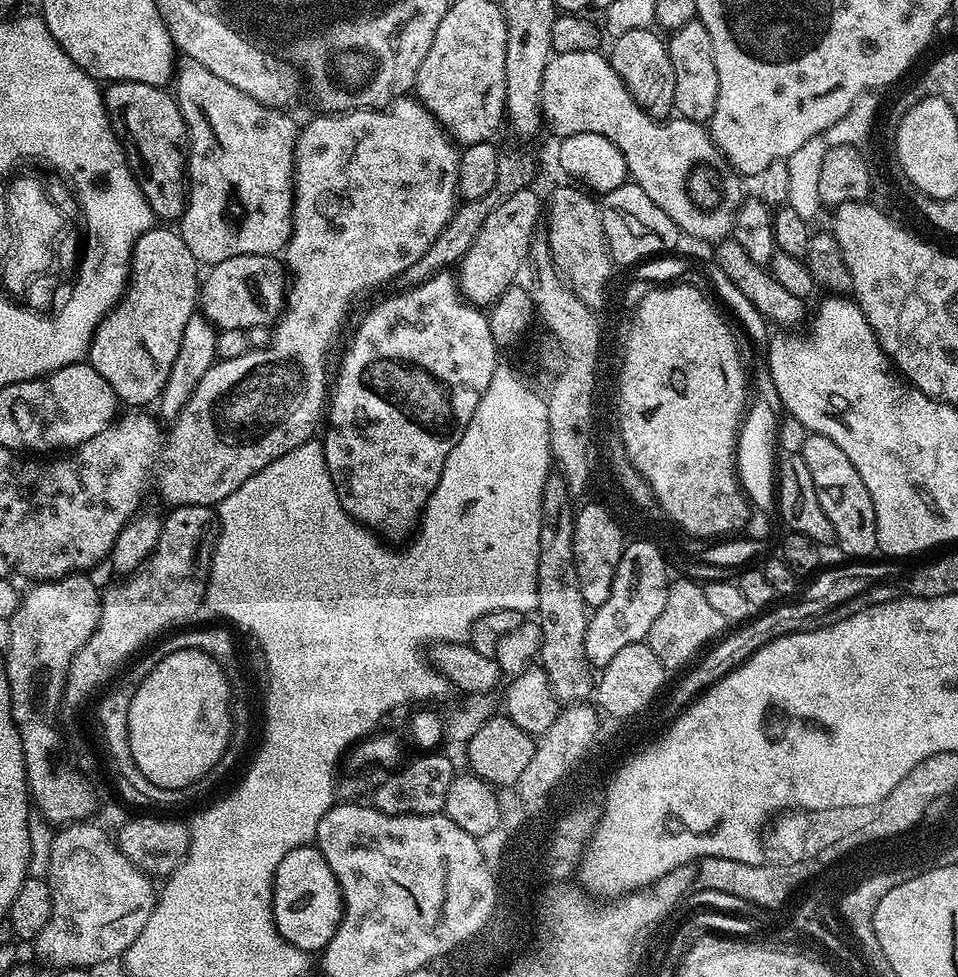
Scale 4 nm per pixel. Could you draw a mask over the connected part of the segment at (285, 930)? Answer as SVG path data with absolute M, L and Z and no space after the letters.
M305 846L290 850L290 854L278 862L272 879L272 921L276 924L276 933L298 950L320 954L330 938L334 938L343 915L340 887L319 848Z

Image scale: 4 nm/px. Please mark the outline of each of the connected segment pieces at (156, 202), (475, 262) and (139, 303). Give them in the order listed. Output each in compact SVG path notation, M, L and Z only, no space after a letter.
M117 80L103 89L104 109L128 159L146 202L157 221L176 222L184 212L186 199L186 149L188 124L176 105L175 95L146 82Z
M527 187L518 190L518 194L510 194L510 198L506 198L502 206L482 222L482 230L478 230L474 246L470 246L458 265L458 283L467 303L492 306L508 287L517 283L520 263L528 256L536 223L542 220L542 196L532 191Z
M153 226L138 238L132 251L132 266L124 295L100 319L86 357L87 363L110 382L117 401L132 404L128 406L148 406L144 404L159 401L170 366L174 366L174 358L178 358L178 346L182 346L186 322L198 308L198 272L196 276L195 268L198 268L198 262L175 227Z

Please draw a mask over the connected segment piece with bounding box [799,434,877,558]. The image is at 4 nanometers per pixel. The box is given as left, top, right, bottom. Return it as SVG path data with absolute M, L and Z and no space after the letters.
M808 434L799 456L806 462L806 470L810 470L810 479L814 481L814 490L818 490L818 502L822 502L826 518L830 518L834 526L835 543L840 544L848 558L871 557L868 555L877 551L874 502L870 502L866 482L858 478L854 462L850 462L844 451L835 442L830 442L830 438L822 438L822 434Z

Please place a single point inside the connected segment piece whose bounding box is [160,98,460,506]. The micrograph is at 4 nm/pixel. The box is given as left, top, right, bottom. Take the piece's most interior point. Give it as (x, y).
(373, 187)

